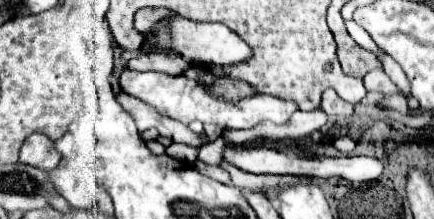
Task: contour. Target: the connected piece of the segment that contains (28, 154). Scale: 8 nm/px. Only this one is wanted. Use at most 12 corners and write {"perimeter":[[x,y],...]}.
{"perimeter":[[32,134],[20,162],[54,170],[60,154],[48,136]]}

